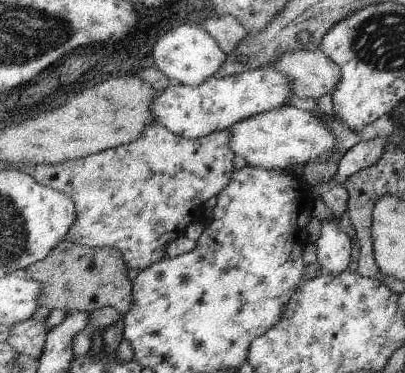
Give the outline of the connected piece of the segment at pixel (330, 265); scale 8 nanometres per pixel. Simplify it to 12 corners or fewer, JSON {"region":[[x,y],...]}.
{"region":[[333,214],[321,221],[317,262],[323,275],[351,262],[351,240]]}

